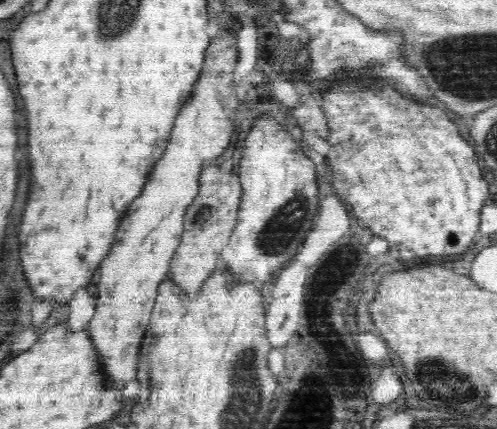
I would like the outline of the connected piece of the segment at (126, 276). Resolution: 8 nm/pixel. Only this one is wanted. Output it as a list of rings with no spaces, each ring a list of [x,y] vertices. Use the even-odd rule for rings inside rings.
[[[224,34],[220,40],[211,42],[210,48],[206,48],[204,54],[204,64],[202,64],[202,74],[200,80],[196,80],[192,90],[190,100],[182,106],[174,130],[172,130],[172,140],[168,144],[168,150],[164,156],[156,162],[156,170],[150,176],[150,182],[144,186],[142,196],[136,198],[130,204],[130,210],[120,224],[120,230],[116,232],[116,244],[112,245],[112,250],[104,258],[100,267],[100,279],[97,284],[98,296],[96,297],[96,310],[91,321],[87,324],[90,329],[92,344],[100,352],[104,360],[104,373],[108,372],[107,381],[120,384],[124,388],[126,382],[136,378],[138,370],[138,352],[140,344],[144,338],[144,332],[148,330],[148,320],[152,314],[152,306],[156,300],[156,292],[160,282],[166,280],[166,274],[171,265],[175,250],[180,246],[182,238],[184,215],[186,215],[188,206],[197,197],[199,193],[199,179],[204,165],[208,161],[216,160],[230,144],[232,130],[236,126],[236,106],[238,100],[232,82],[234,67],[238,62],[237,34]]]

